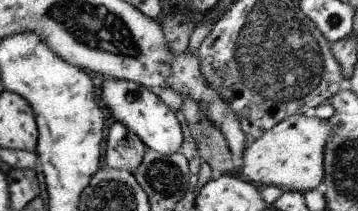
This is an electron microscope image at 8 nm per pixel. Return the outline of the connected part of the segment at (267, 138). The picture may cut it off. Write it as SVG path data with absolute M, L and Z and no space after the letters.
M296 114L282 120L264 132L262 137L248 143L239 162L247 181L277 185L284 190L303 192L322 188L324 179L324 148L333 137L328 120Z

